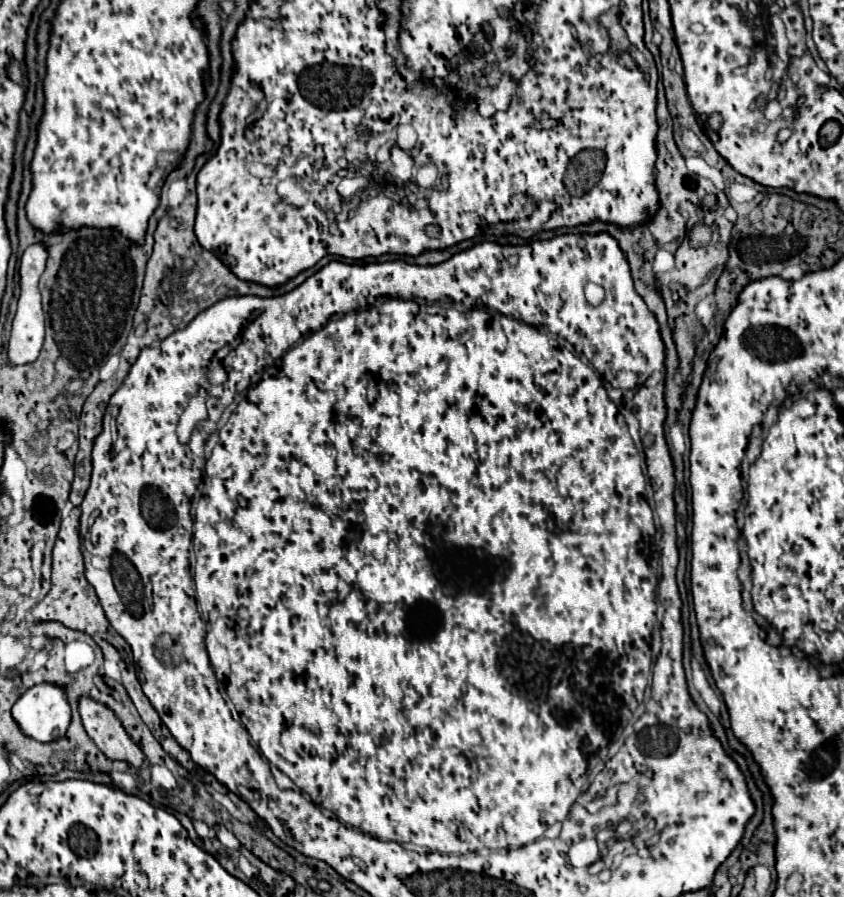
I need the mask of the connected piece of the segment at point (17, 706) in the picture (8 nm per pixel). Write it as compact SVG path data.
M40 683L28 689L12 707L12 719L18 723L20 731L40 743L50 743L54 739L60 739L66 735L68 725L70 725L70 705L66 699L66 689L64 685L56 683Z

